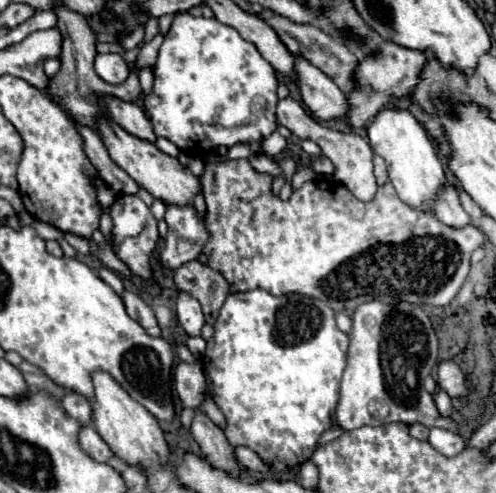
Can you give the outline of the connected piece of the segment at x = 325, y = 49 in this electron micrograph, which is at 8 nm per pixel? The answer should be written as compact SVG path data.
M262 10L258 16L264 18L276 30L276 34L282 38L282 42L286 44L286 48L290 52L298 52L300 56L304 56L306 60L310 60L314 66L318 66L324 74L328 74L336 82L336 86L344 94L348 94L354 88L352 76L354 76L354 68L358 64L358 54L352 52L346 44L342 44L342 40L334 40L334 36L324 34L322 30L318 30L318 28L314 28L310 24L294 24L288 18L278 16L278 14L270 12L270 10Z

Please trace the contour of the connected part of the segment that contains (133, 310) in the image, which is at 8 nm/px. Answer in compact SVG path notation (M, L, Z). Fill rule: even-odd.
M122 290L118 296L122 298L124 308L132 320L136 320L150 336L162 336L162 328L158 326L158 320L154 316L152 308L140 296L136 296L130 290Z

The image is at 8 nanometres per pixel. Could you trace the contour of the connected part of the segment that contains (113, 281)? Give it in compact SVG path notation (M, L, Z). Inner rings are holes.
M102 266L102 268L98 270L98 276L100 276L108 286L112 286L114 290L122 290L122 288L124 288L124 284L122 284L120 276L118 276L116 272L112 272L110 268L106 268L106 266Z

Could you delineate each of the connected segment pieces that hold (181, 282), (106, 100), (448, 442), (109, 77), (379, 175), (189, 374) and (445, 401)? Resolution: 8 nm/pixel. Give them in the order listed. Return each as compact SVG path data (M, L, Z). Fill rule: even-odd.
M194 260L174 272L178 290L190 292L200 304L208 324L214 324L224 300L230 296L230 284L214 268Z
M102 96L100 102L108 110L110 118L116 124L120 124L126 132L130 132L130 134L134 134L138 138L144 138L148 142L154 142L156 140L156 134L152 130L150 118L146 116L146 112L140 106L136 106L134 102L118 100L114 96Z
M430 428L428 442L444 456L458 456L464 450L464 440L460 438L460 434L446 428Z
M96 54L96 74L106 80L108 84L122 84L128 74L130 74L130 68L128 64L124 62L124 58L120 54Z
M374 156L374 176L376 176L376 184L382 186L386 180L388 180L388 174L386 174L386 164L384 160L378 156Z
M180 362L175 369L177 369L174 371L175 392L180 398L182 406L198 408L202 404L202 394L208 388L200 362L196 362L196 364Z
M438 392L436 394L436 406L438 406L438 412L440 412L440 416L444 416L444 418L450 418L450 414L452 414L452 402L450 402L450 396L446 394L446 392Z

